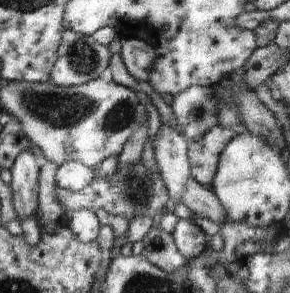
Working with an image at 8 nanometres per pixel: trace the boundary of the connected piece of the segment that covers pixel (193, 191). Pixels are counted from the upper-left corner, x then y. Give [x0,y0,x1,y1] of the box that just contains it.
[181,177,225,225]

